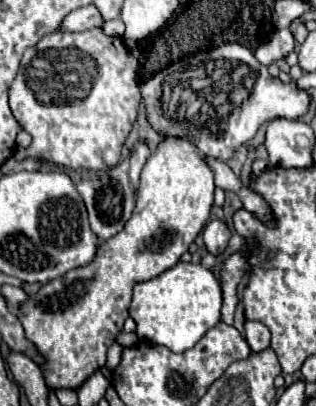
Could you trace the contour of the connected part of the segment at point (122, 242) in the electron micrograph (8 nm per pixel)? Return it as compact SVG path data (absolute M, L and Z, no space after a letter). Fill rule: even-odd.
M166 137L158 149L146 161L142 175L140 175L140 189L136 197L136 209L124 229L108 241L100 241L100 249L94 261L86 267L72 269L70 273L48 281L40 287L40 291L28 297L20 305L18 319L24 327L24 335L28 341L34 343L36 351L44 357L40 365L46 385L50 389L78 389L94 371L104 367L106 351L114 343L116 335L122 331L122 325L128 317L130 301L132 301L132 287L136 283L148 281L164 273L166 269L174 267L182 253L194 243L194 239L204 229L210 207L214 201L214 175L206 169L206 161L198 153L196 145L186 139Z

